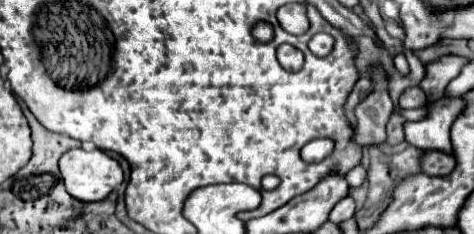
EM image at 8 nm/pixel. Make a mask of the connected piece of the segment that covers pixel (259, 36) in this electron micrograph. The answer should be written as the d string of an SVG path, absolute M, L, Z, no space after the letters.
M264 21L258 22L252 29L252 35L259 42L269 42L274 37L273 27Z

